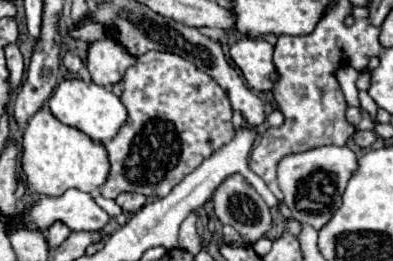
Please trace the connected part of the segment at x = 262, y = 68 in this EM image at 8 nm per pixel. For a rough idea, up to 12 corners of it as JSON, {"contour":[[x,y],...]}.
{"contour":[[237,40],[229,50],[251,90],[275,82],[273,46]]}

